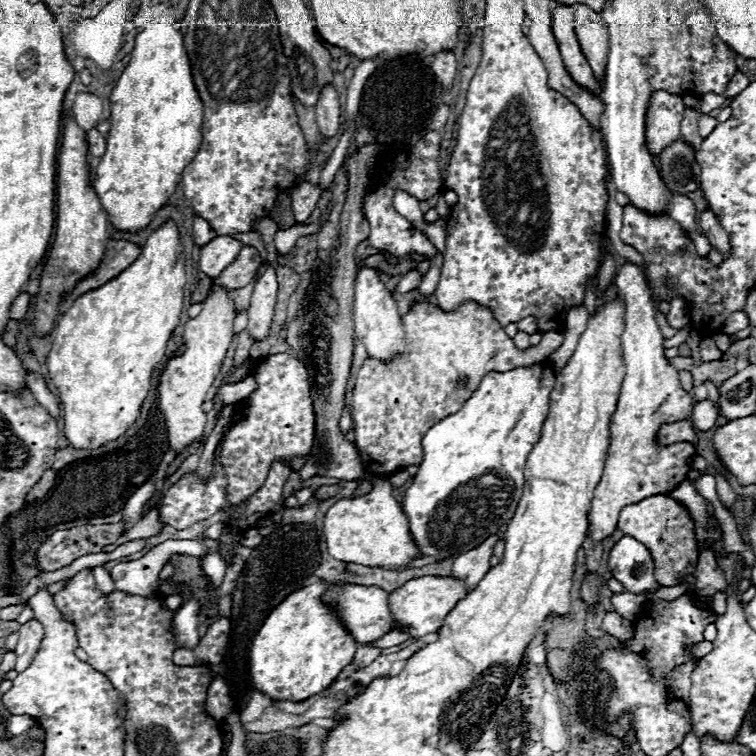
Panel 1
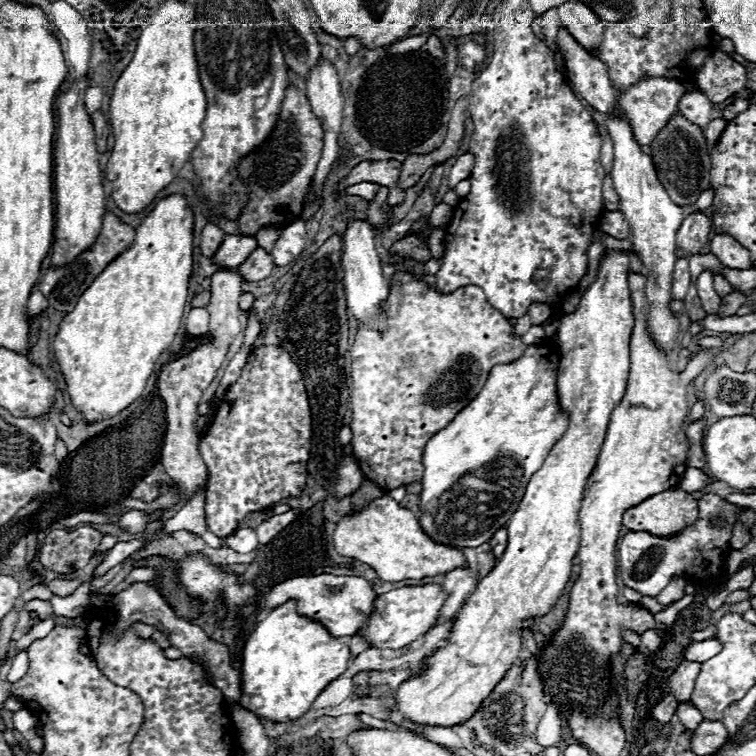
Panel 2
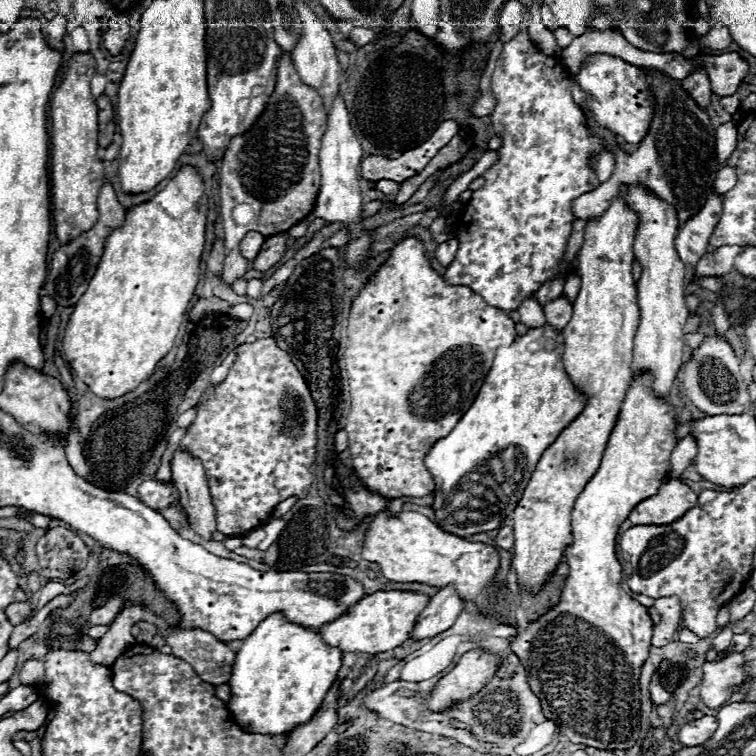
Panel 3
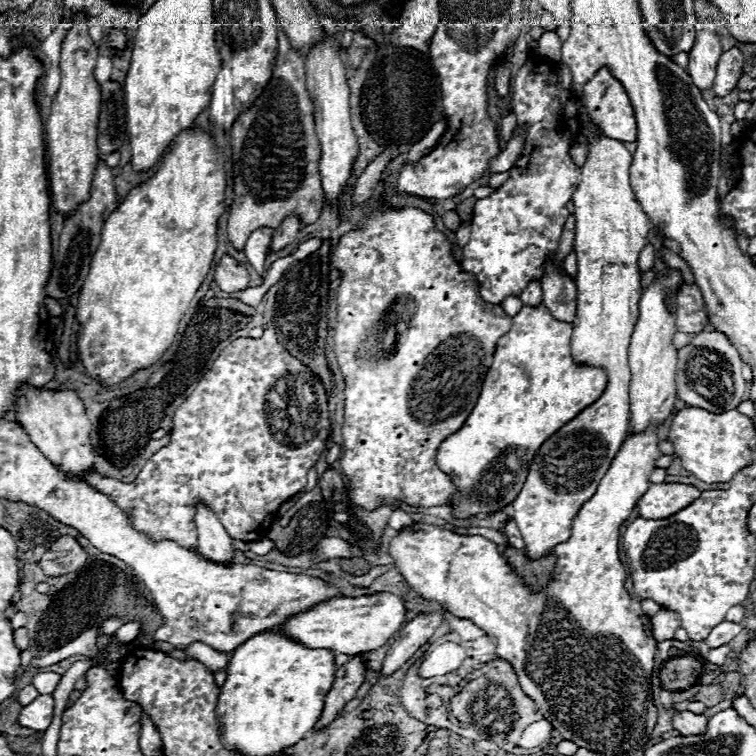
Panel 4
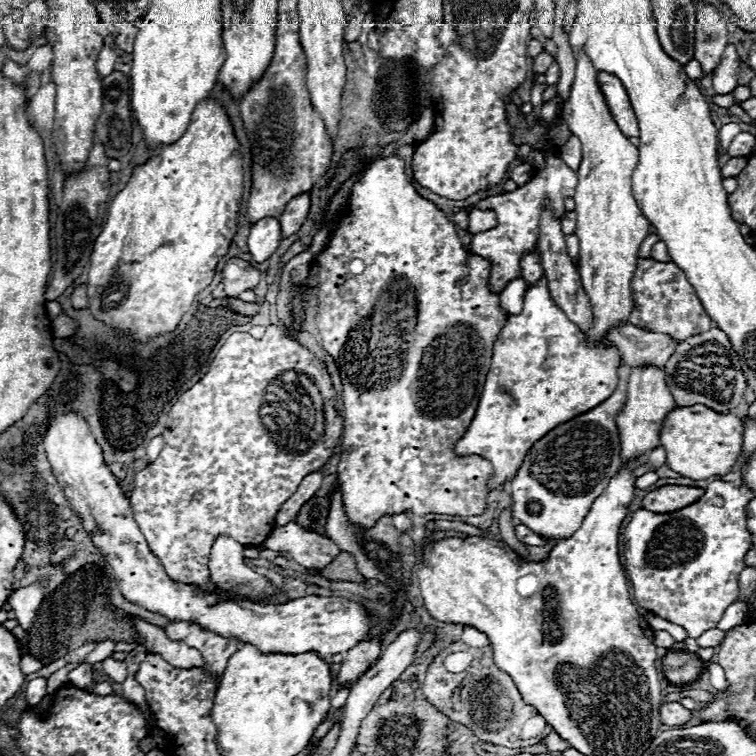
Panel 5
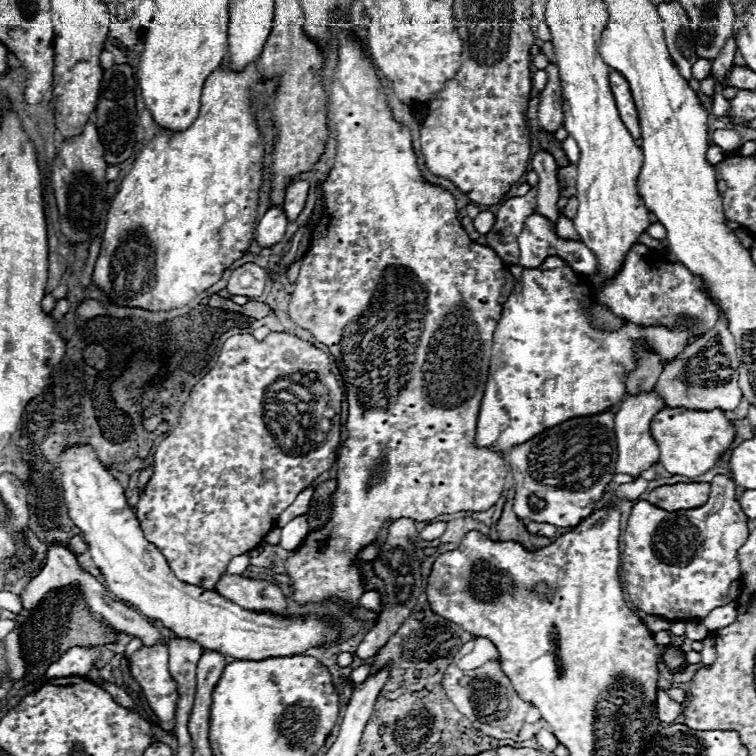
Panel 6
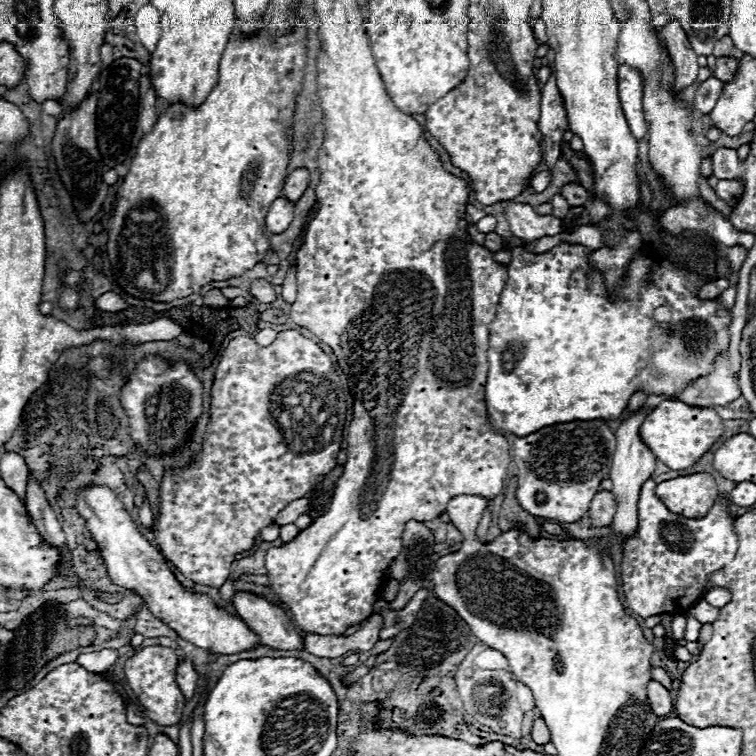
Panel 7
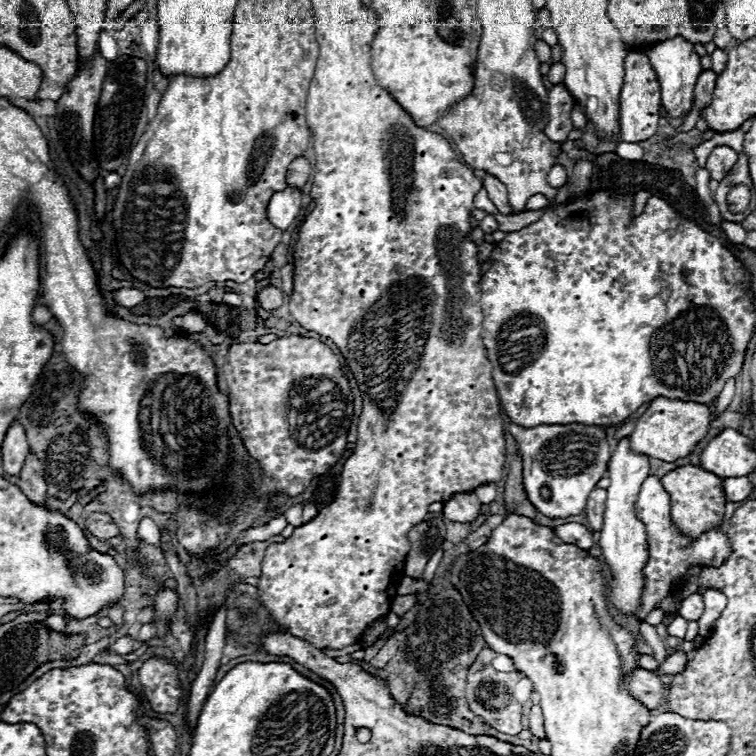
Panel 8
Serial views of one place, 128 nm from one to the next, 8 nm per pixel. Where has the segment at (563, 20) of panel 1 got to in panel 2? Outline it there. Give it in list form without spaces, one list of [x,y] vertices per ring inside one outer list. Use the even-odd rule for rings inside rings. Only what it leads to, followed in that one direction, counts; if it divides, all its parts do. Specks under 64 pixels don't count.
[[[562,26],[558,30],[556,42],[560,54],[566,60],[568,78],[576,96],[586,100],[594,110],[602,114],[610,112],[616,100],[616,90],[610,86],[606,64],[600,58],[590,56]]]

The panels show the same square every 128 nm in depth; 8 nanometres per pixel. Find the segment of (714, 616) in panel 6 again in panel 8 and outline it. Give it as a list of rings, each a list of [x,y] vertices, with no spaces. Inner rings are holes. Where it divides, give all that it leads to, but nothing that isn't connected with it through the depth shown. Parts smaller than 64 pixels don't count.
[[[690,594],[680,604],[680,616],[686,620],[698,620],[704,614],[704,600],[700,594]]]

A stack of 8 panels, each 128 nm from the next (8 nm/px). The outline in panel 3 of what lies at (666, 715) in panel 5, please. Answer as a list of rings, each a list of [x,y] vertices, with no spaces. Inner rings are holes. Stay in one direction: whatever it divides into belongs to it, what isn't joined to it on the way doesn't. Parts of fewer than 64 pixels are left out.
[[[704,716],[700,720],[690,720],[686,722],[680,732],[678,732],[678,740],[682,746],[694,746],[694,744],[704,744],[714,730],[718,728],[718,720],[716,716]]]

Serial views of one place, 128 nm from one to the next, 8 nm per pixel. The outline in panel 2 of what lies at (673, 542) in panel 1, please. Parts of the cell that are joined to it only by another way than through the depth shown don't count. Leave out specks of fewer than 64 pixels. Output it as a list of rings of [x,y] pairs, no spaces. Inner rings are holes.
[[[674,488],[646,498],[624,512],[622,524],[634,532],[678,536],[698,520],[698,502],[692,494]],[[672,576],[670,584],[656,596],[658,602],[662,602],[662,604],[672,604],[672,602],[680,600],[680,598],[684,596],[684,586],[686,586],[686,582],[684,582],[682,576]]]

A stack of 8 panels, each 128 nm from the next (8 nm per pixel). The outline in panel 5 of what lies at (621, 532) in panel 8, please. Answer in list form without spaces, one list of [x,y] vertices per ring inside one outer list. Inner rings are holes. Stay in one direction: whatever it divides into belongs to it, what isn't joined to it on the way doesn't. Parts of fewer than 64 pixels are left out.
[[[654,366],[632,368],[630,382],[628,382],[628,402],[616,418],[618,432],[620,432],[620,446],[622,446],[622,460],[638,458],[638,456],[646,454],[648,450],[660,446],[662,424],[674,408],[678,408],[678,406],[666,384],[664,366],[662,368],[654,368]]]

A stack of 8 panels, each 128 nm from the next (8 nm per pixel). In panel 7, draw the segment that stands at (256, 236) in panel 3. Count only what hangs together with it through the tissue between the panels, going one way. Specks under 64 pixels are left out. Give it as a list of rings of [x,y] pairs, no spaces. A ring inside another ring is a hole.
[[[276,198],[266,214],[266,230],[270,234],[280,234],[288,228],[294,218],[294,204],[286,198]]]

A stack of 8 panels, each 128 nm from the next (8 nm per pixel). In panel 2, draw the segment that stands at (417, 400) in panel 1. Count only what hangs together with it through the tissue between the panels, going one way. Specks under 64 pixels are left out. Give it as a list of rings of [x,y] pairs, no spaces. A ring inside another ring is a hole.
[[[396,274],[394,276],[394,282],[390,284],[390,294],[388,294],[388,302],[386,302],[386,314],[388,314],[388,328],[386,332],[380,336],[378,332],[366,328],[366,326],[358,326],[358,334],[356,334],[356,342],[350,350],[350,358],[352,358],[352,392],[350,392],[350,408],[352,408],[352,422],[350,422],[350,428],[352,428],[352,454],[356,456],[364,476],[368,480],[374,480],[382,490],[392,490],[392,488],[398,488],[402,484],[410,484],[410,482],[418,482],[424,474],[424,466],[422,466],[422,452],[424,452],[424,446],[426,442],[438,432],[442,430],[464,406],[470,404],[470,400],[474,400],[474,396],[480,392],[480,388],[484,386],[488,374],[490,374],[490,368],[494,368],[496,364],[504,364],[504,362],[510,362],[510,360],[518,360],[518,356],[522,356],[522,352],[526,350],[526,344],[514,336],[514,328],[510,326],[508,318],[504,314],[500,314],[494,306],[488,304],[482,288],[478,286],[464,286],[464,288],[458,288],[456,292],[452,294],[440,294],[438,290],[432,290],[428,288],[422,278],[418,276],[410,276],[410,274]]]

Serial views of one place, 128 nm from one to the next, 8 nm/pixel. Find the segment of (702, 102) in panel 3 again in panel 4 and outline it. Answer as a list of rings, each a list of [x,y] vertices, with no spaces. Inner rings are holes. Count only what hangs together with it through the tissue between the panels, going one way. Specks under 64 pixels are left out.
[[[706,20],[704,28],[696,36],[694,48],[688,52],[688,76],[694,80],[698,90],[704,92],[712,88],[720,54],[722,48],[714,20]]]

